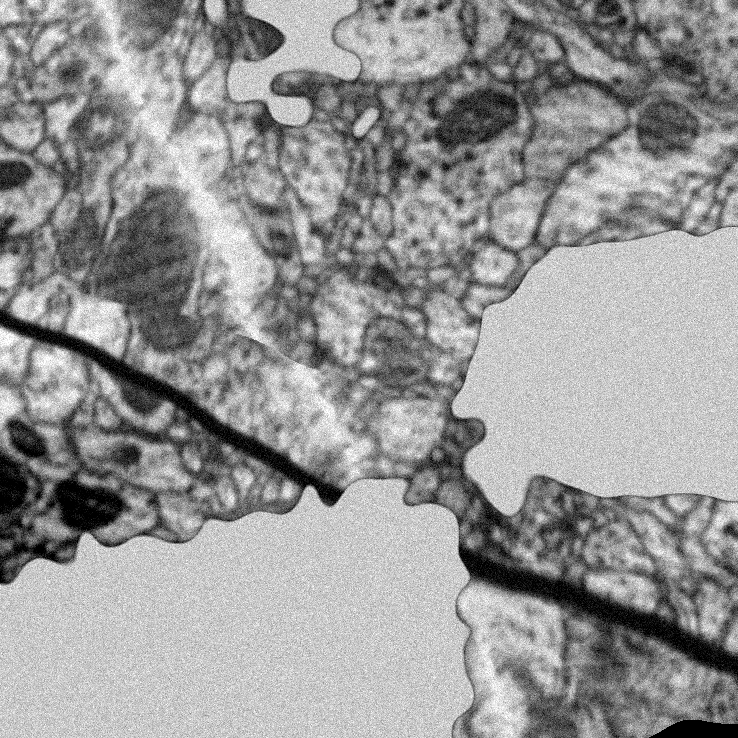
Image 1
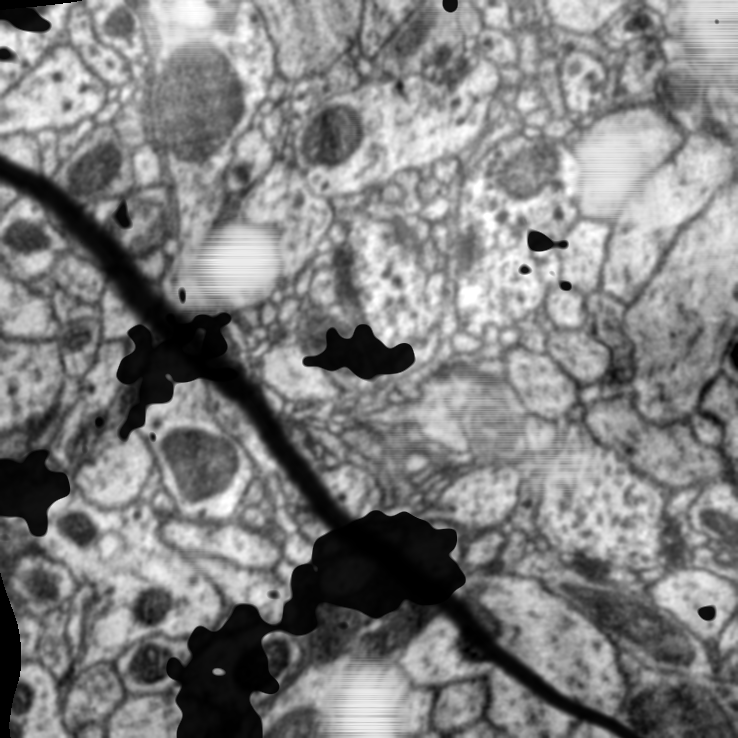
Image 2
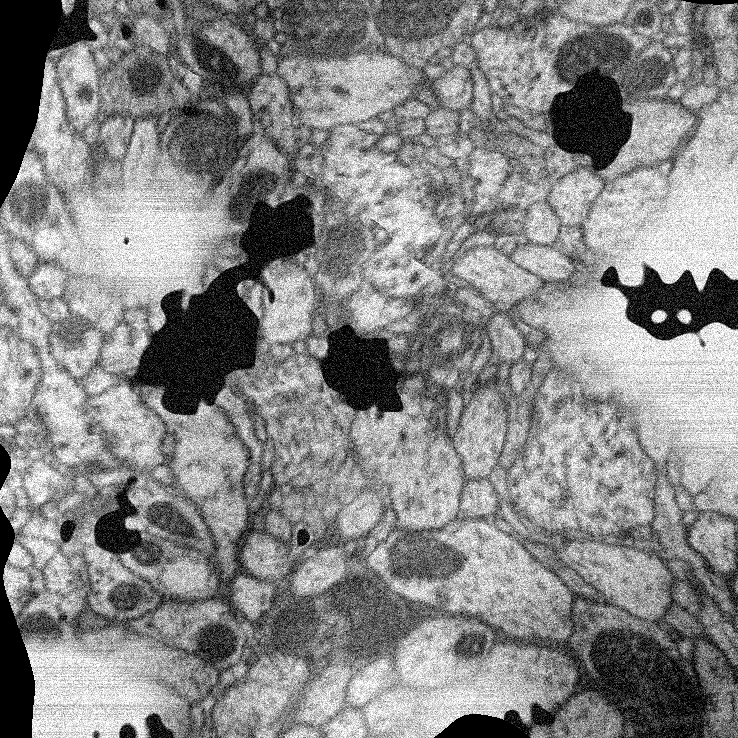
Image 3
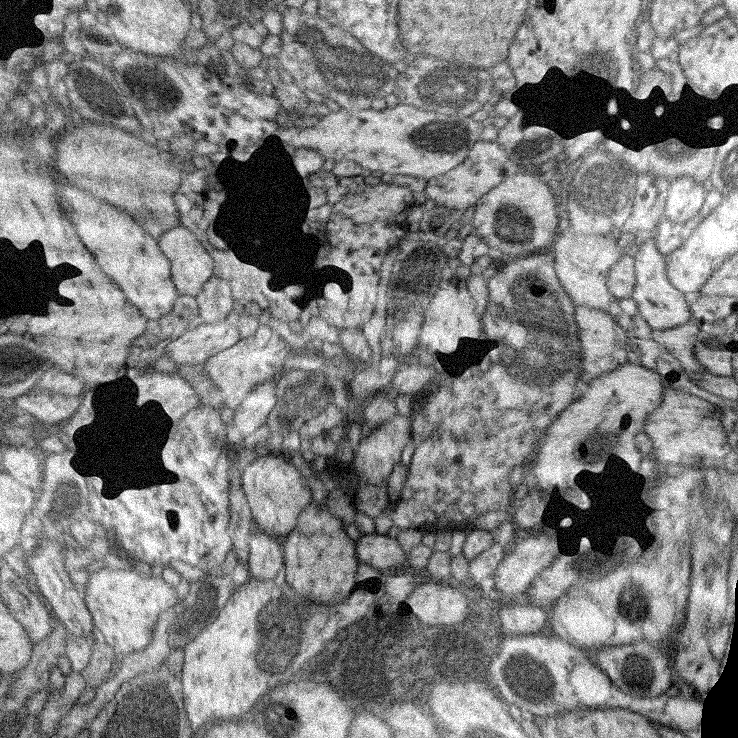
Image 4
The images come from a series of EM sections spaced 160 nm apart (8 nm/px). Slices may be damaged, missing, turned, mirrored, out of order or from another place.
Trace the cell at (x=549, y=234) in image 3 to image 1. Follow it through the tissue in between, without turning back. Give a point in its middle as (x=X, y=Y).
(x=492, y=266)

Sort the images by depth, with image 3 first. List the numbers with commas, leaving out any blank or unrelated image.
3, 4, 2, 1

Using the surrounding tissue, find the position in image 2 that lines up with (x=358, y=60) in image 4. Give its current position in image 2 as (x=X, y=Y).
(x=396, y=33)

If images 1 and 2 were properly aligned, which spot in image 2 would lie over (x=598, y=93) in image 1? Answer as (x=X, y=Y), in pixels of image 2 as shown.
(x=645, y=114)

